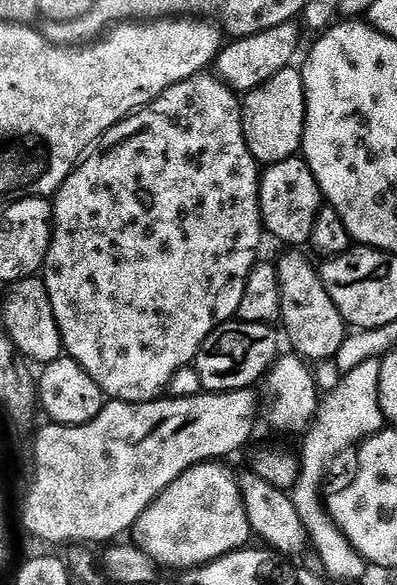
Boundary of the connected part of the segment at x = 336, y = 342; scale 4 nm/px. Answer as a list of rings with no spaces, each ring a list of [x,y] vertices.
[[[288,255],[284,260],[279,260],[276,272],[280,278],[279,322],[284,323],[284,331],[292,342],[291,350],[305,361],[335,360],[346,336],[346,324],[342,313],[338,313],[338,305],[330,301],[330,293],[326,293],[319,272],[300,255]]]

